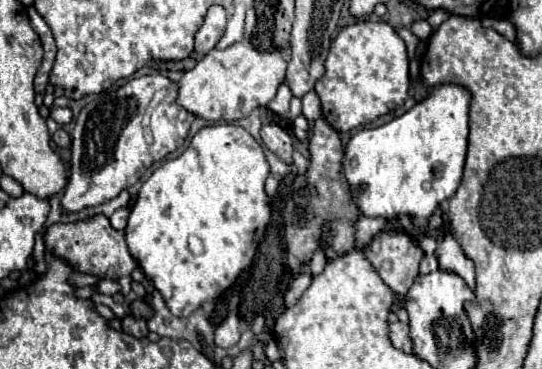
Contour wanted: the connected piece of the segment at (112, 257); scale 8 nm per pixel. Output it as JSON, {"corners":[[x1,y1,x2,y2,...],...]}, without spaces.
{"corners":[[98,215,90,221,78,221,78,223,58,223,46,229,44,243,50,251,54,251,58,257,66,259,74,269,82,273,92,273,104,279,120,279,130,275,136,269,136,261,132,259,126,241,124,231,112,229,110,221,104,215]]}

